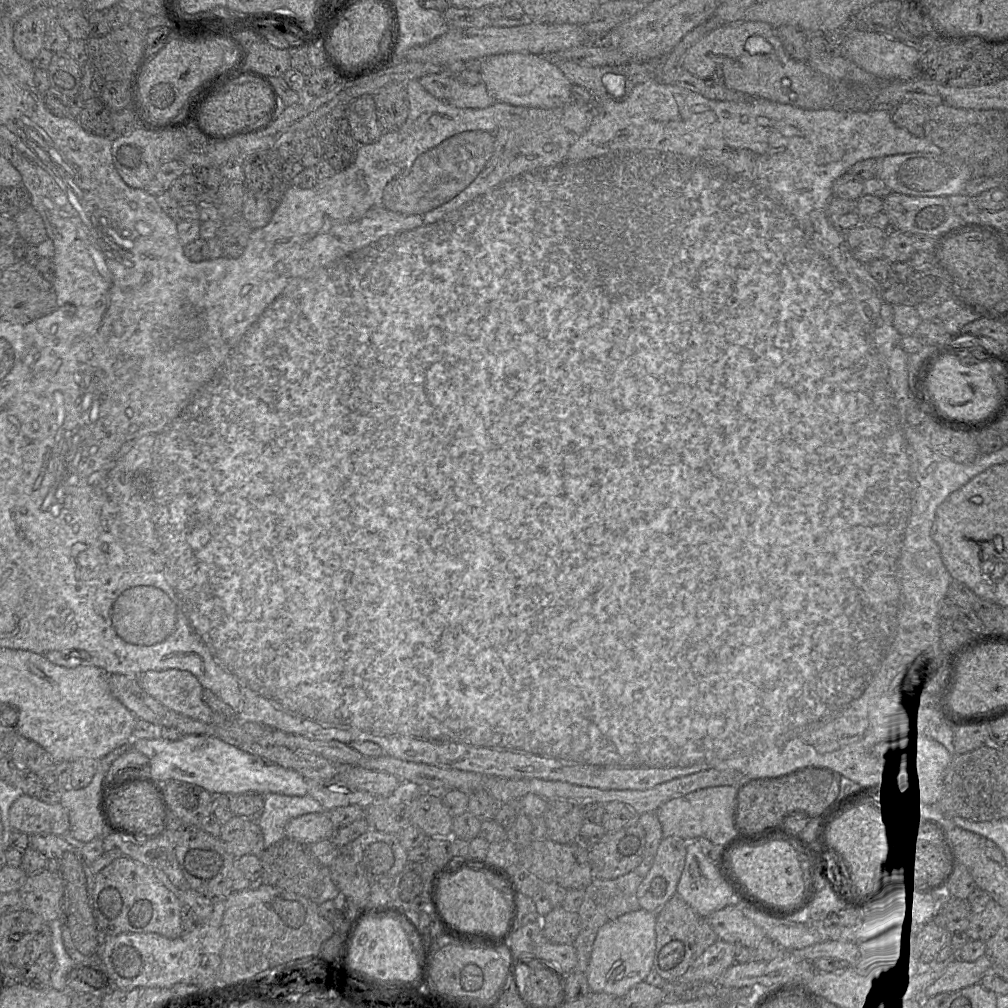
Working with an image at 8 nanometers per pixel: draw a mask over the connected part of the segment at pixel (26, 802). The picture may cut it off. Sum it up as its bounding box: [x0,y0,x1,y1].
[9,795,69,834]

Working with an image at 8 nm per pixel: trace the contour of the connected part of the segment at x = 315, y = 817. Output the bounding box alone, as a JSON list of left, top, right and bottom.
[285,811,337,845]

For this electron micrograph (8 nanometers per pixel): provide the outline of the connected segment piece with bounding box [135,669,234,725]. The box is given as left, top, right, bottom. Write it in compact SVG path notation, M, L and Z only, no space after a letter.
M168 669L149 670L135 677L142 690L168 710L211 725L226 725L234 719L226 719L215 714L203 701L203 687L198 679L188 671Z

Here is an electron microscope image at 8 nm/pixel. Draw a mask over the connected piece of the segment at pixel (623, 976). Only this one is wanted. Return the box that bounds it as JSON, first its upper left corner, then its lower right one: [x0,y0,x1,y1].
[585,908,656,997]

